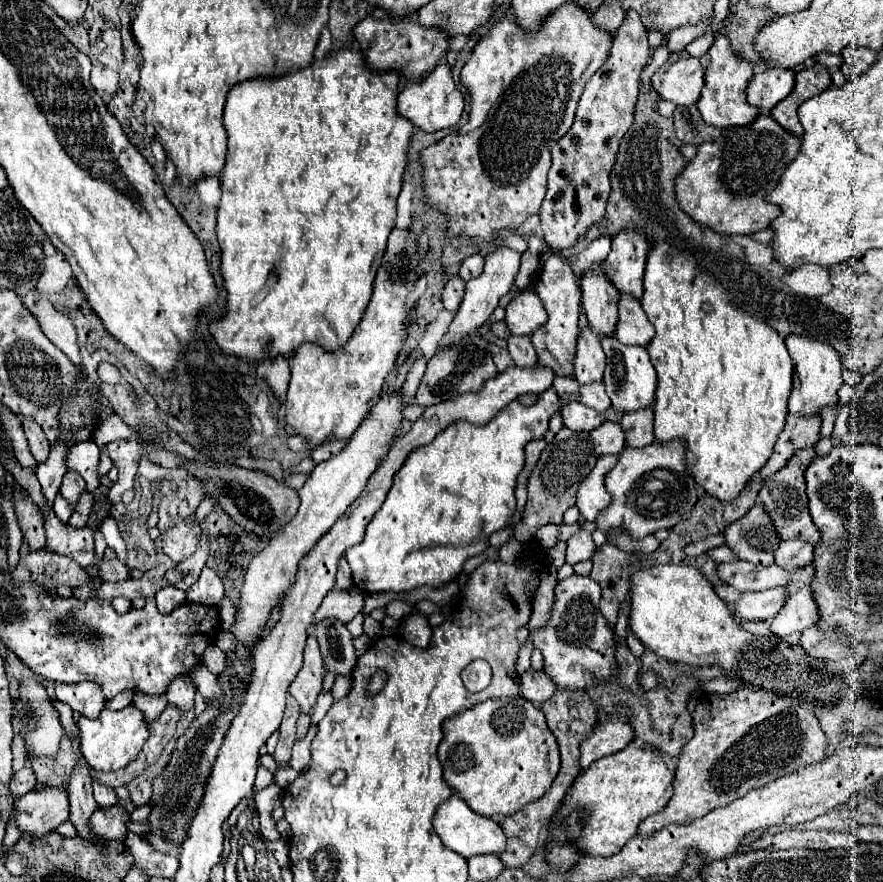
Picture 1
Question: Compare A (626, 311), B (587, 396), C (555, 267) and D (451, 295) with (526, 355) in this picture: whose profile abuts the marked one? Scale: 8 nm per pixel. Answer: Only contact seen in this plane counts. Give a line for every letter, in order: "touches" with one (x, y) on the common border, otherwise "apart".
A: apart
B: apart
C: touches (534, 347)
D: apart

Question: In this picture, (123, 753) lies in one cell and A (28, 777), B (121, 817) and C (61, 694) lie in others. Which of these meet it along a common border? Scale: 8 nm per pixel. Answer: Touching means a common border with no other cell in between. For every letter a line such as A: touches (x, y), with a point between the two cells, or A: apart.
A: apart
B: apart
C: touches (93, 717)

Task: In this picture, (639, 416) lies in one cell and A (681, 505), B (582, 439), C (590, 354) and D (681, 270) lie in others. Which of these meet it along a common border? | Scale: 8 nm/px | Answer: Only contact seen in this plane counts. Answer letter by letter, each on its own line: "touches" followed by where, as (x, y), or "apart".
A: touches (640, 447)
B: apart
C: apart
D: touches (653, 423)

